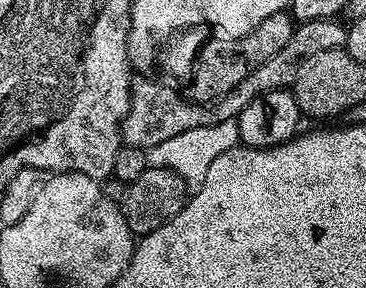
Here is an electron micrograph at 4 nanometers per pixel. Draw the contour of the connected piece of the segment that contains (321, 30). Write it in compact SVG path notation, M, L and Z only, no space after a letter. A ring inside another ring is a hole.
M304 20L295 27L292 38L288 38L287 44L276 50L268 62L256 66L240 86L236 86L228 94L224 94L213 106L196 104L186 98L181 100L170 88L150 80L149 75L138 74L130 81L130 105L128 114L122 123L122 143L130 148L142 148L149 150L160 146L167 138L173 138L176 134L182 134L197 127L212 126L214 123L225 122L228 119L237 120L239 114L252 102L252 98L260 98L260 94L268 94L272 90L281 88L289 89L293 85L296 74L308 58L316 54L324 54L324 50L341 48L346 43L347 25L333 20Z

